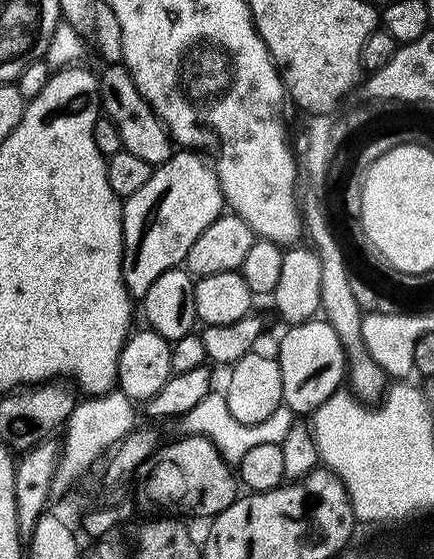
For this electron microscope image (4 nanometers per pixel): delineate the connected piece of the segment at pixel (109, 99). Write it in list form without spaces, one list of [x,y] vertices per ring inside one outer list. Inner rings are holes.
[[[110,63],[104,68],[105,72],[100,72],[99,86],[101,89],[101,109],[104,118],[109,118],[113,122],[113,127],[117,130],[117,135],[121,138],[120,146],[124,150],[135,153],[135,157],[143,157],[143,161],[152,163],[154,165],[158,163],[165,163],[169,160],[170,155],[175,150],[175,143],[170,139],[169,131],[162,123],[161,118],[157,116],[152,109],[152,105],[140,95],[139,89],[136,88],[136,81],[131,77],[131,73],[125,68],[125,64]]]

